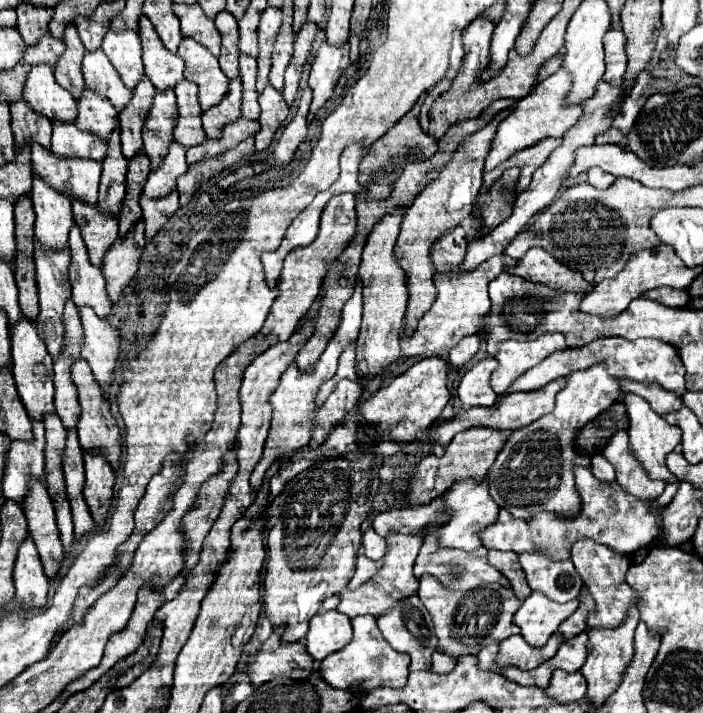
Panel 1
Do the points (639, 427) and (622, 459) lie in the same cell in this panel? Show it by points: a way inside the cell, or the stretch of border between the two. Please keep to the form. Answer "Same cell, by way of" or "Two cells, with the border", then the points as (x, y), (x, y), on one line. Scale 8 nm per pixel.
Two cells, with the border (627, 430), (632, 453), (646, 470), (647, 476), (653, 480), (663, 481), (663, 484), (666, 484)

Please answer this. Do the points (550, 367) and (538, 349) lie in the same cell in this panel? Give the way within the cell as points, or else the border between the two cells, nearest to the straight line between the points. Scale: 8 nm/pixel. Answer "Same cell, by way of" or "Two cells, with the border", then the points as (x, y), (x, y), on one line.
Two cells, with the border (507, 394), (513, 382), (516, 382), (516, 379), (522, 377), (532, 367), (539, 365), (552, 353), (557, 353), (567, 348)

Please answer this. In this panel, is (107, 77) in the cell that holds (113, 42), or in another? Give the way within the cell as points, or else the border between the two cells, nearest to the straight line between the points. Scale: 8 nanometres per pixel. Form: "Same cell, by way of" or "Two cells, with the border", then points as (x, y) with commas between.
Two cells, with the border (101, 48), (105, 56), (110, 60), (110, 63), (112, 63), (113, 68), (120, 75), (124, 85), (132, 92)

